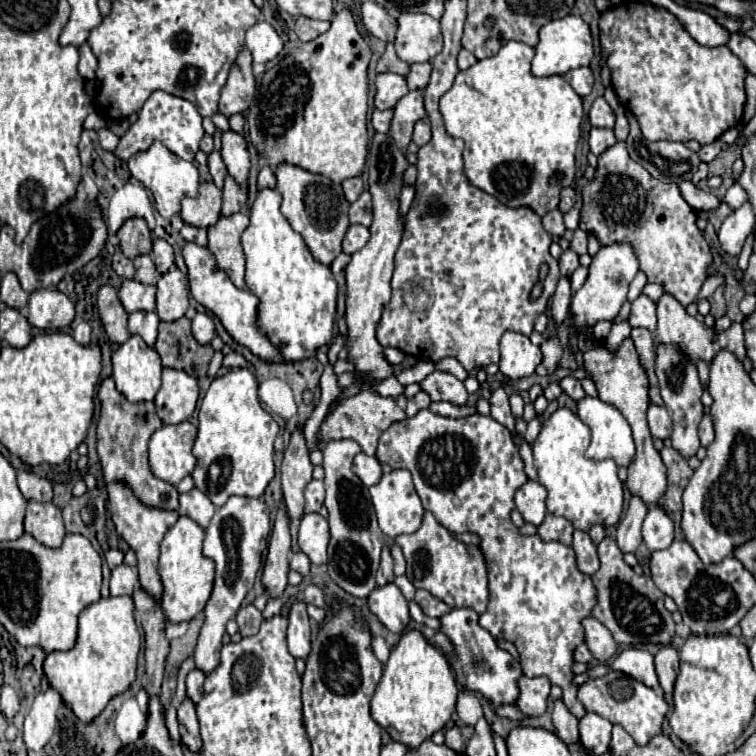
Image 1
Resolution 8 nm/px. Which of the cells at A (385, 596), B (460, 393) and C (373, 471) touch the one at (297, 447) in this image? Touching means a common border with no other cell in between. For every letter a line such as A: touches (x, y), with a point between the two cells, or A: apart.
A: apart
B: apart
C: apart

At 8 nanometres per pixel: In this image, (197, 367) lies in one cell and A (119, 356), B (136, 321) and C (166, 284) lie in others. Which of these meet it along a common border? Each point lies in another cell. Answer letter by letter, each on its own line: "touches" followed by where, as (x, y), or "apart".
A: touches (159, 356)
B: touches (157, 333)
C: touches (172, 321)

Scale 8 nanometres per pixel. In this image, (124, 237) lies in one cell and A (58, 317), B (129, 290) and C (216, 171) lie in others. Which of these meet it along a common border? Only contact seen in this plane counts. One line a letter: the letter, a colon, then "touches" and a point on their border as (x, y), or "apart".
A: apart
B: apart
C: apart

